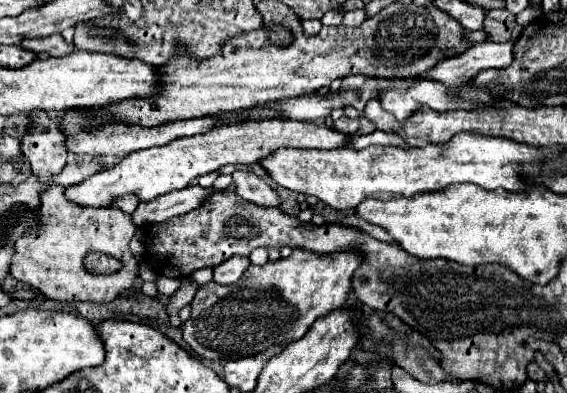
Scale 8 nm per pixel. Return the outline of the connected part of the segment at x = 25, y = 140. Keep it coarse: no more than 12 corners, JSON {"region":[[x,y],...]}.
{"region":[[47,112],[21,138],[33,174],[45,182],[67,164],[65,136]]}

